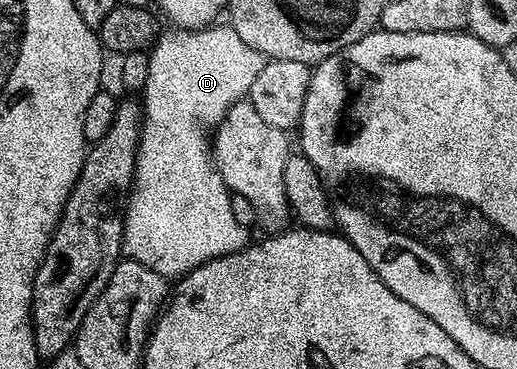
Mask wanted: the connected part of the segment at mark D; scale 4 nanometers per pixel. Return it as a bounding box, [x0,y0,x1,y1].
[122,24,267,280]

